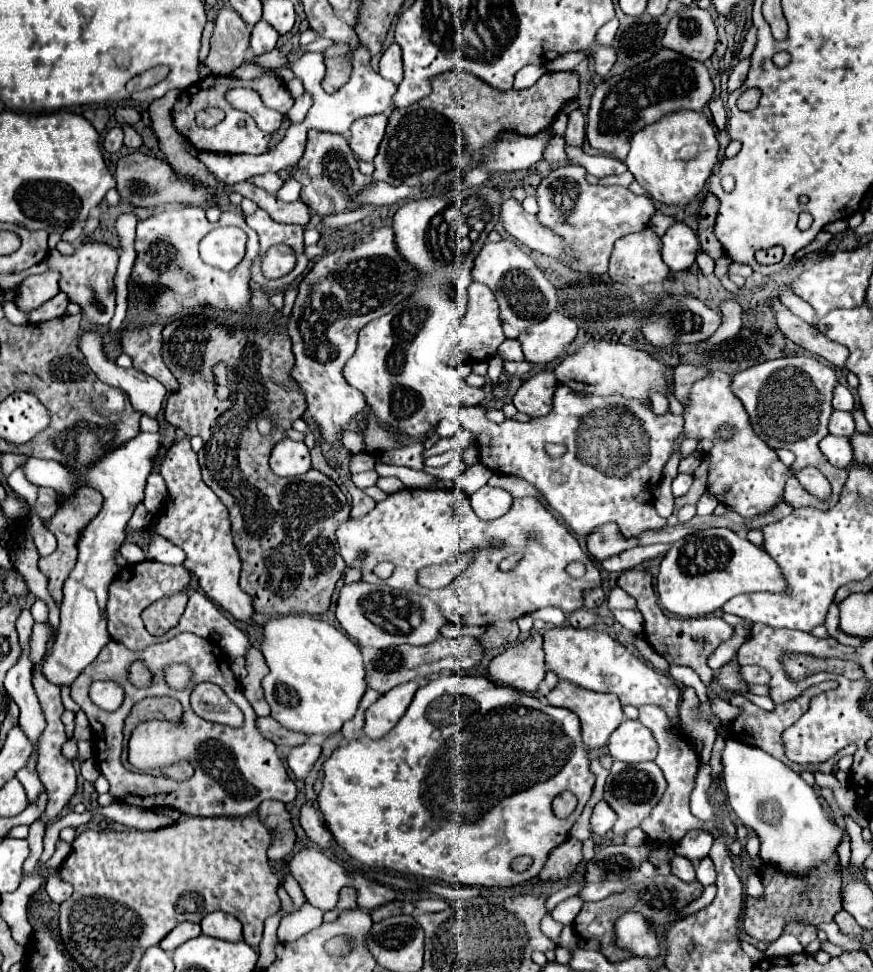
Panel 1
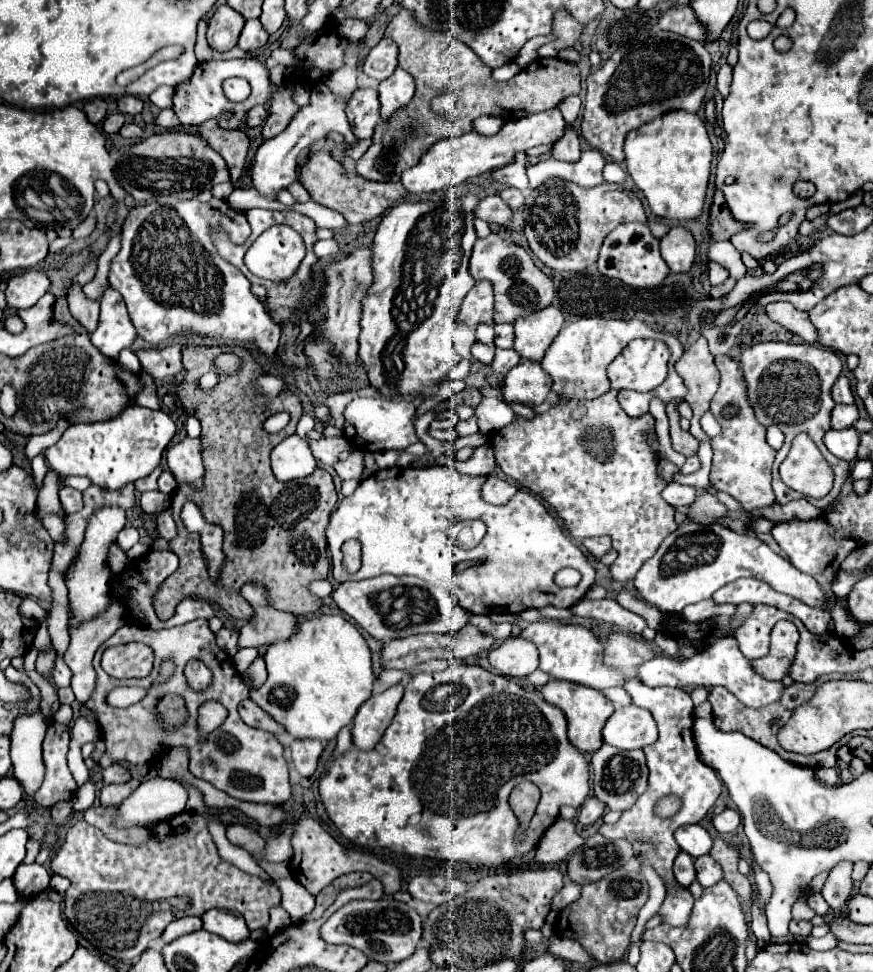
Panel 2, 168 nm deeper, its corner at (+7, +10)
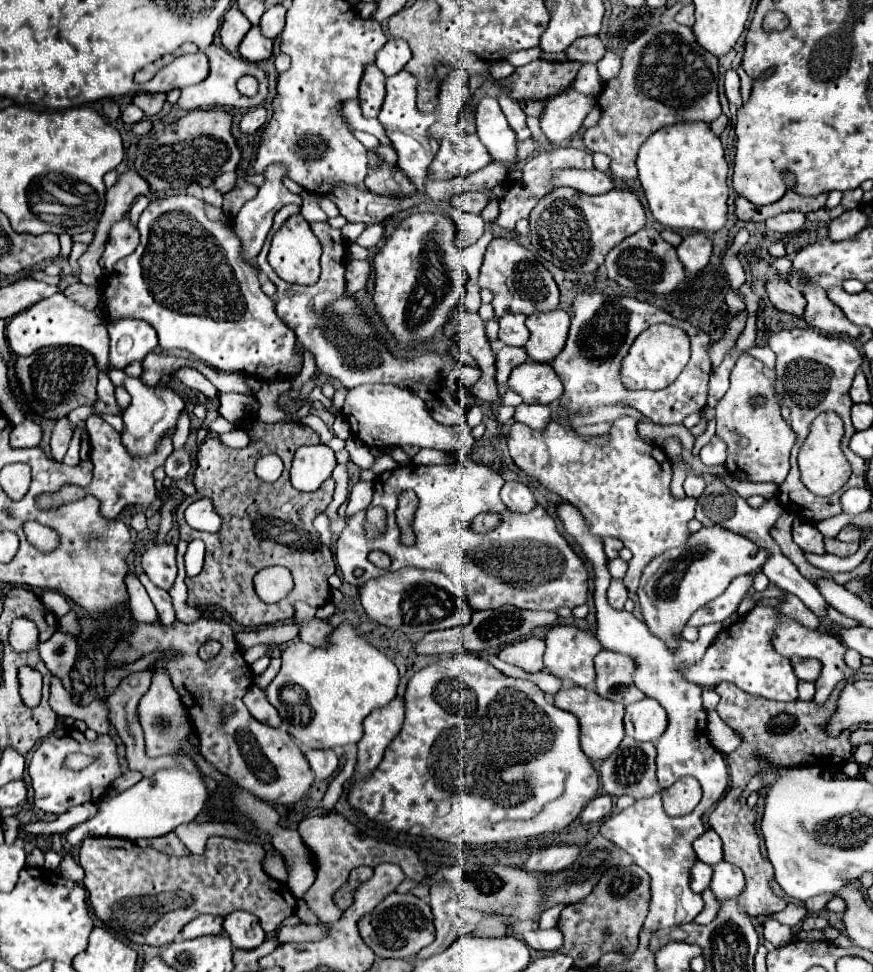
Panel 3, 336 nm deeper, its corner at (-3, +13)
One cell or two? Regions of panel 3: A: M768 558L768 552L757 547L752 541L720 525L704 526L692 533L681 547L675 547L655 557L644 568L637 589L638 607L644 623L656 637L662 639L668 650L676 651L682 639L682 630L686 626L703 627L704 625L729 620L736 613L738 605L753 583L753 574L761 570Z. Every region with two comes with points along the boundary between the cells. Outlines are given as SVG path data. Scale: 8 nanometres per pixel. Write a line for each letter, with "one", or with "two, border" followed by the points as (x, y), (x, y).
A: two, border (752, 574), (738, 575), (714, 599), (700, 606), (688, 618), (687, 625)

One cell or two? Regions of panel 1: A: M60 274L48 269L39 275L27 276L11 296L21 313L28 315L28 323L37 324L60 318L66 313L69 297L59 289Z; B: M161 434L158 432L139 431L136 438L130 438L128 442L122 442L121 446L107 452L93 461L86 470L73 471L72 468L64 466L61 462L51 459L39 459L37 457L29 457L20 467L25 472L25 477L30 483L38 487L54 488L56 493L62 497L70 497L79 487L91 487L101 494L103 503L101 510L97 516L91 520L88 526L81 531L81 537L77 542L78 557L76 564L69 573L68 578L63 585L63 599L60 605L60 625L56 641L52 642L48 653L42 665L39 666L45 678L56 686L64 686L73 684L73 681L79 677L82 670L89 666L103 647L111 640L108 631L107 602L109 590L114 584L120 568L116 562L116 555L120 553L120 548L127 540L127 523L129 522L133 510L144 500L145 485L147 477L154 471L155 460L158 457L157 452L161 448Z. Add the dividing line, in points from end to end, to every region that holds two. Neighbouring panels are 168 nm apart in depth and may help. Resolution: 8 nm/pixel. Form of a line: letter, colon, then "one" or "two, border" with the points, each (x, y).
A: two, border (59, 290), (54, 296), (35, 309), (32, 309), (28, 314)
B: one

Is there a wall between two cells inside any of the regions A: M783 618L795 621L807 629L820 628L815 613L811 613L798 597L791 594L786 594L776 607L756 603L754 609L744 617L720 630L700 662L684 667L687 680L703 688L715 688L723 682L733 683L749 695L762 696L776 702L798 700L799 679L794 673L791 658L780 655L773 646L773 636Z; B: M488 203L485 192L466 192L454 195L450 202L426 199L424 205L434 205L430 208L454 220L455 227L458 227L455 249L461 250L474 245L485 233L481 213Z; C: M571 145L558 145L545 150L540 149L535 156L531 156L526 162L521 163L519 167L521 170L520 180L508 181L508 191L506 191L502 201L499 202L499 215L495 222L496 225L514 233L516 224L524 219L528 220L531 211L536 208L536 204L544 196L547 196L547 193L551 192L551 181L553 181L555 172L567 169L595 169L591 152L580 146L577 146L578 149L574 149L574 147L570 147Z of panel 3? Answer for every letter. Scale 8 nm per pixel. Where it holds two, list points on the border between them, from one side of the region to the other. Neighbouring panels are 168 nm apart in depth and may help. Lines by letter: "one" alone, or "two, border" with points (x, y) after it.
A: one
B: two, border (449, 203), (461, 210), (480, 214)
C: one

